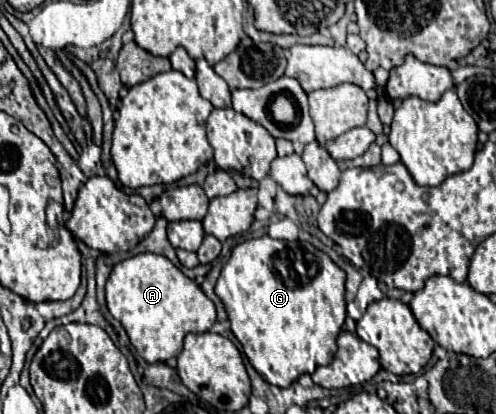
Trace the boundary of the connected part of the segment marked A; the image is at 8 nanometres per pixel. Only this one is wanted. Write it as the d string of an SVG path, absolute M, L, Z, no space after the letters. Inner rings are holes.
M137 254L133 258L127 258L119 262L107 280L107 308L115 320L123 324L123 328L129 334L131 344L135 346L137 354L149 362L165 362L169 358L175 358L183 350L183 338L189 332L207 332L215 322L215 306L213 302L203 294L203 290L189 280L175 264L171 264L167 258L159 254Z

